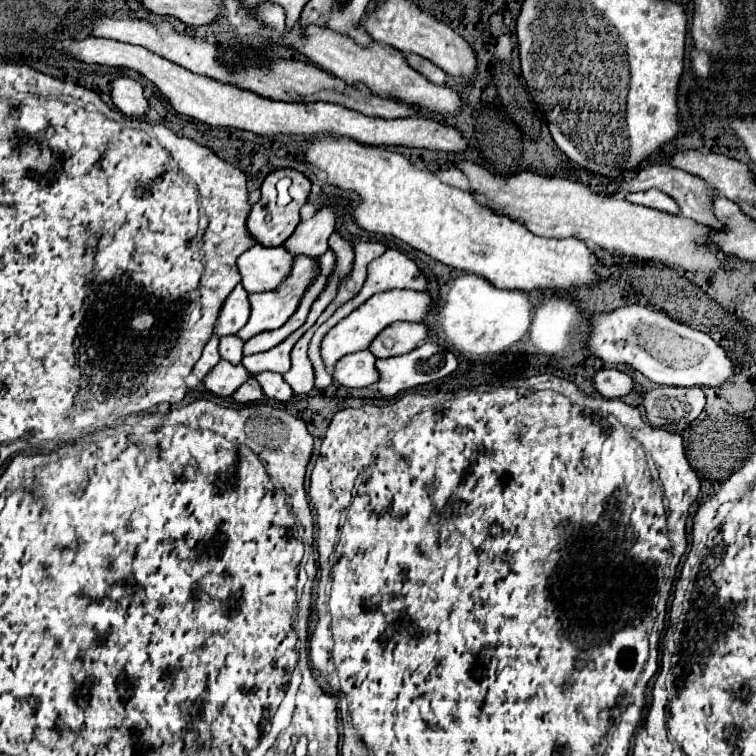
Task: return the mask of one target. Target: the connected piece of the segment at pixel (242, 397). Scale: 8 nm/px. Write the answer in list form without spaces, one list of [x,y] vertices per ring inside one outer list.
[[[248,379],[244,385],[240,385],[240,389],[234,393],[234,399],[238,403],[252,403],[262,399],[262,389],[258,387],[258,383],[254,383],[254,379]]]

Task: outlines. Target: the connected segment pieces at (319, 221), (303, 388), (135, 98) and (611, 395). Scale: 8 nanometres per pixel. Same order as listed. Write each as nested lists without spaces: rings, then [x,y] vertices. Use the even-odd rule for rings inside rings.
[[[330,207],[320,209],[312,219],[302,221],[294,235],[284,243],[286,249],[292,255],[306,255],[306,257],[318,257],[328,249],[328,237],[334,231],[336,215]]]
[[[312,325],[300,339],[298,343],[294,345],[292,349],[292,367],[290,371],[284,373],[284,381],[292,387],[292,391],[296,395],[302,395],[302,393],[308,393],[312,387],[314,387],[314,369],[310,367],[310,361],[308,361],[308,343],[310,343],[310,337],[314,335],[316,327]]]
[[[118,77],[110,83],[112,103],[130,117],[142,117],[148,111],[148,101],[144,97],[144,89],[138,81],[130,77]]]
[[[604,369],[604,371],[598,371],[594,377],[592,377],[592,383],[594,383],[594,389],[596,393],[600,393],[602,397],[606,399],[618,399],[618,397],[624,397],[628,391],[632,391],[634,387],[634,381],[628,373],[622,373],[618,369]]]

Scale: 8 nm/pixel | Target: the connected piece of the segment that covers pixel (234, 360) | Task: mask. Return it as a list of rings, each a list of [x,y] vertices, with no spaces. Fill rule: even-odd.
[[[228,335],[228,337],[222,337],[220,339],[220,357],[230,361],[232,365],[238,365],[240,359],[242,359],[242,339],[238,339],[236,335]]]

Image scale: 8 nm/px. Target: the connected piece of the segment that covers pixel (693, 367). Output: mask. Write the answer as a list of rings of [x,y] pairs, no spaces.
[[[624,305],[610,313],[596,313],[588,319],[588,323],[590,323],[590,333],[584,339],[584,345],[592,357],[602,359],[604,363],[610,363],[610,365],[620,365],[620,363],[630,365],[658,385],[674,385],[674,387],[712,385],[712,387],[716,387],[734,377],[734,365],[732,365],[730,357],[726,355],[726,351],[720,345],[716,345],[710,339],[710,335],[706,335],[698,329],[692,329],[684,323],[678,323],[672,317],[668,317],[666,313],[652,311],[644,305]]]

